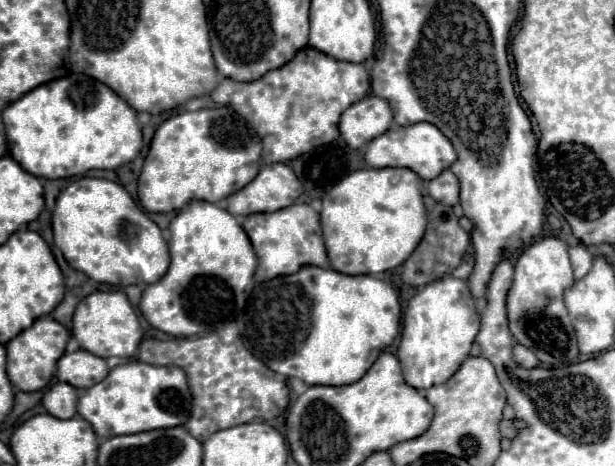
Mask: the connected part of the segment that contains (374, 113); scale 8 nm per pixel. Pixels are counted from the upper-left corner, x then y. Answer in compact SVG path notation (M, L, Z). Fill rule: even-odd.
M365 96L361 102L355 102L349 110L343 112L339 122L341 138L349 148L357 150L373 138L385 134L391 128L393 112L383 98Z

